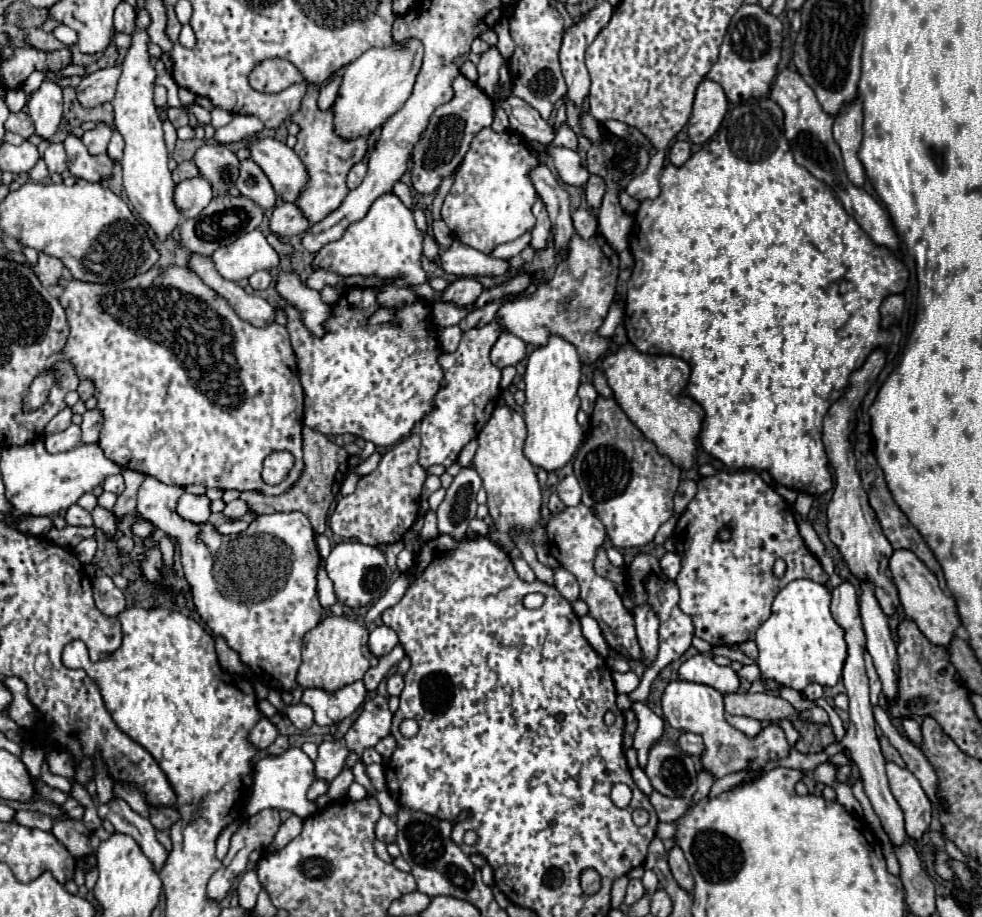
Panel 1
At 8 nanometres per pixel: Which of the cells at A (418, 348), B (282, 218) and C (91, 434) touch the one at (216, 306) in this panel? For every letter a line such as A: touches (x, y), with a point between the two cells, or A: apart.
A: touches (297, 373)
B: apart
C: touches (102, 423)

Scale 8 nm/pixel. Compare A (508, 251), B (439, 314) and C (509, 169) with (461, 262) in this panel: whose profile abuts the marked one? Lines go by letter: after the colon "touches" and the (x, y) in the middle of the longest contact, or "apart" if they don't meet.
A: touches (498, 257)
B: apart
C: touches (471, 246)

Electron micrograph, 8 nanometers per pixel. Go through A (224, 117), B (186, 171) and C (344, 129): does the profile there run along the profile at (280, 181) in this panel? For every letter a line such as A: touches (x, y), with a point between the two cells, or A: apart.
A: apart
B: apart
C: apart

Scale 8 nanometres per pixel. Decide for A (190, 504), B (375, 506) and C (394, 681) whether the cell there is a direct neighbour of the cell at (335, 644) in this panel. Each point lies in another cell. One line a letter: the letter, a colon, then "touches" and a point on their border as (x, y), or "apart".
A: apart
B: apart
C: apart

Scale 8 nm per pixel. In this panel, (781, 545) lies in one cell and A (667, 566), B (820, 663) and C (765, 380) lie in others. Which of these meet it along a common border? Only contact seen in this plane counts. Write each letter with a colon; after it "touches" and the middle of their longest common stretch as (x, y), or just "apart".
A: touches (680, 563)
B: touches (779, 591)
C: touches (744, 469)

